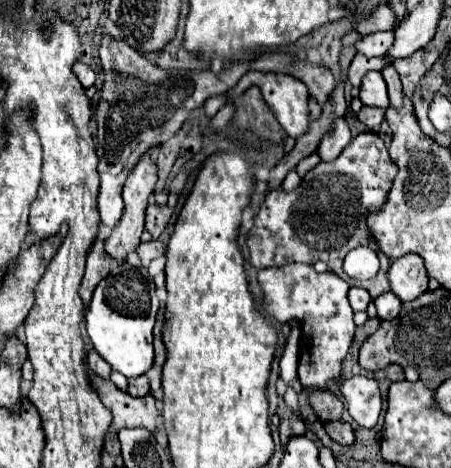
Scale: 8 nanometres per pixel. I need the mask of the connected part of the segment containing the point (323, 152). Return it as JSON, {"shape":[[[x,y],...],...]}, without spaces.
{"shape":[[[335,119],[331,133],[327,133],[321,139],[317,153],[321,155],[323,161],[333,161],[333,159],[337,159],[341,155],[341,151],[349,145],[351,139],[353,137],[351,137],[351,131],[349,131],[347,121],[345,119]]]}

